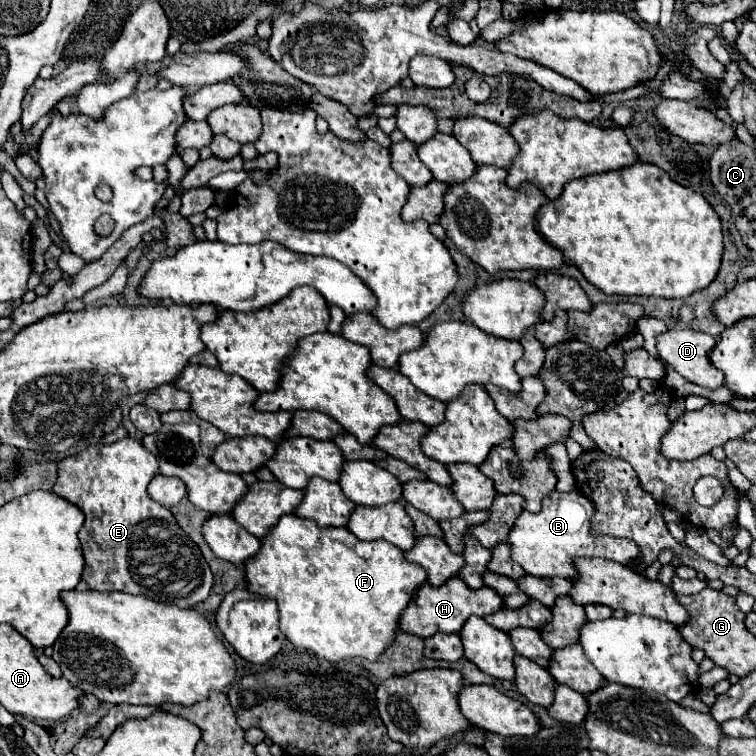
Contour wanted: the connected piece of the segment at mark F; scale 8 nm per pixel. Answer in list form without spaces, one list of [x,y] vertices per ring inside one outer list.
[[[284,515],[278,521],[262,539],[260,553],[248,559],[244,569],[248,573],[248,589],[278,603],[280,631],[288,641],[332,663],[348,657],[376,661],[392,647],[400,627],[400,613],[412,601],[414,591],[428,579],[424,569],[406,561],[404,551],[384,539],[362,541],[344,527],[320,527],[316,521],[296,515]]]

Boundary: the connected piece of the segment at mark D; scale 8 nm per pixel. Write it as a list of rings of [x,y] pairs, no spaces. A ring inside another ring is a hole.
[[[672,329],[658,337],[658,355],[686,381],[706,389],[718,389],[724,385],[724,373],[716,371],[710,361],[714,345],[716,339],[708,333]]]

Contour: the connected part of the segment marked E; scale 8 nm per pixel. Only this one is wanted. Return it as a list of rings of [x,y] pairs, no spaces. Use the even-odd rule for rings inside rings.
[[[124,437],[110,445],[100,443],[62,459],[58,463],[54,491],[80,507],[86,515],[78,539],[86,559],[82,579],[90,589],[126,591],[188,609],[208,597],[212,573],[198,545],[180,529],[174,513],[148,495],[146,487],[158,473],[156,455],[150,453],[142,441]],[[162,569],[176,573],[176,577],[172,577],[172,583],[176,583],[174,593],[162,593],[164,585],[158,577]]]

